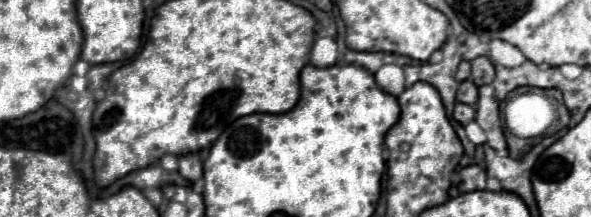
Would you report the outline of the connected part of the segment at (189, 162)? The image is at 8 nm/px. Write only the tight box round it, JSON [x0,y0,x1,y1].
[178,152,202,182]

